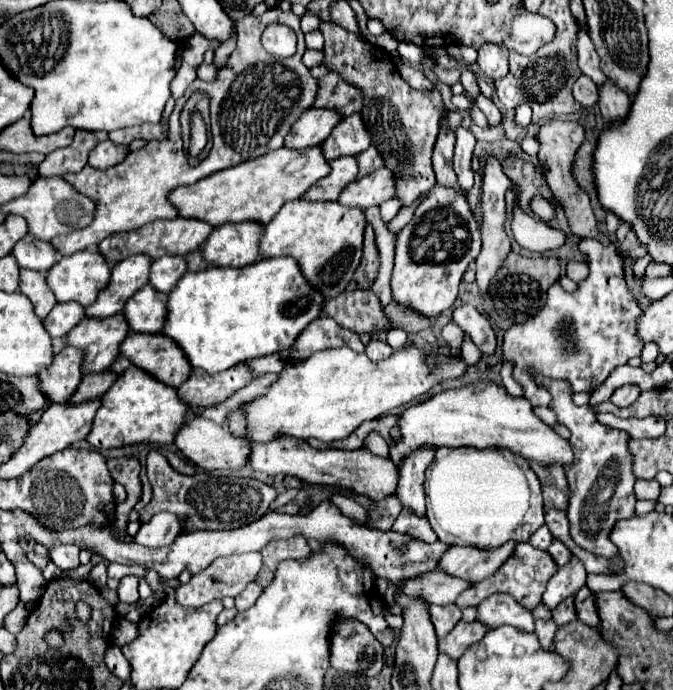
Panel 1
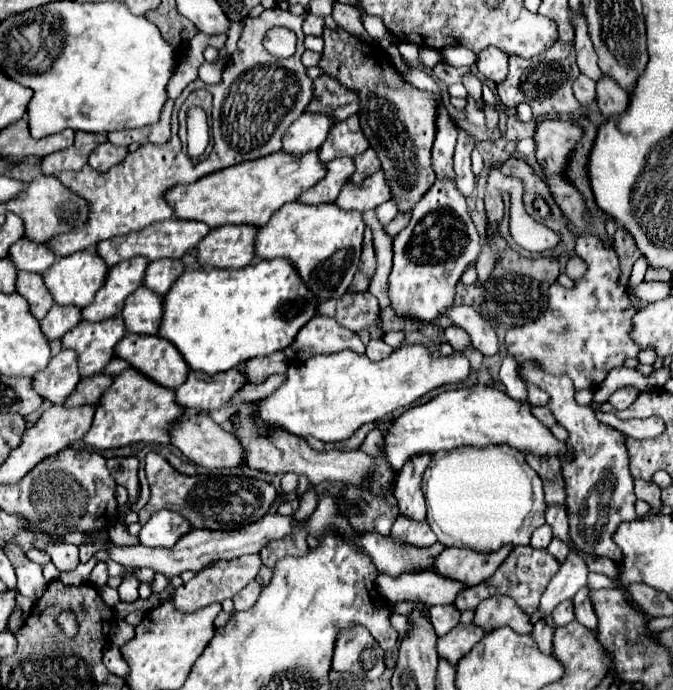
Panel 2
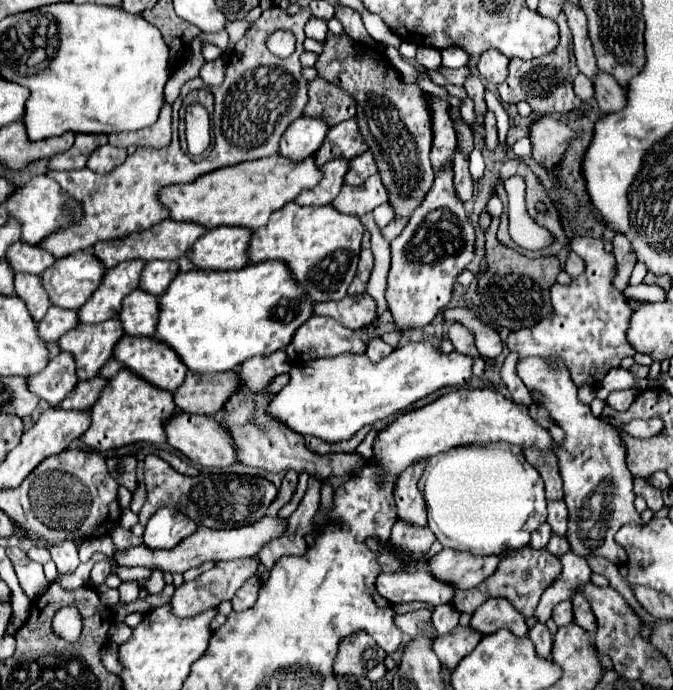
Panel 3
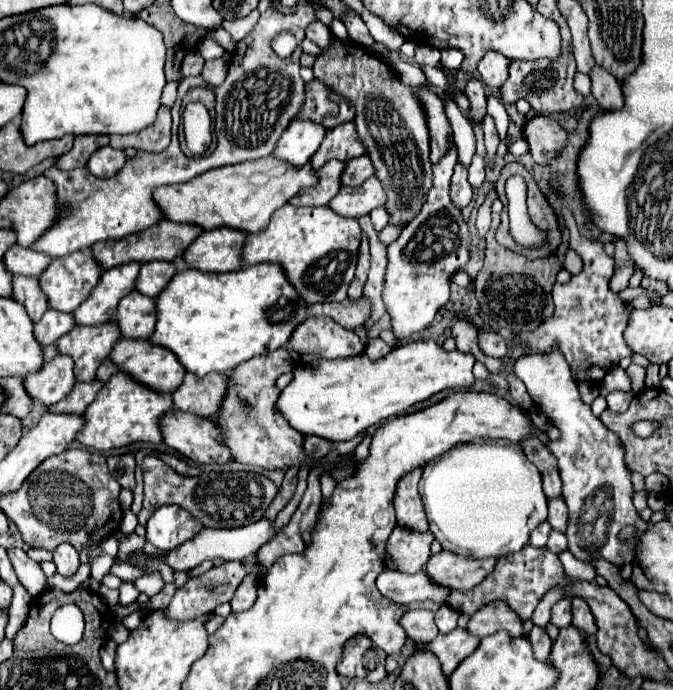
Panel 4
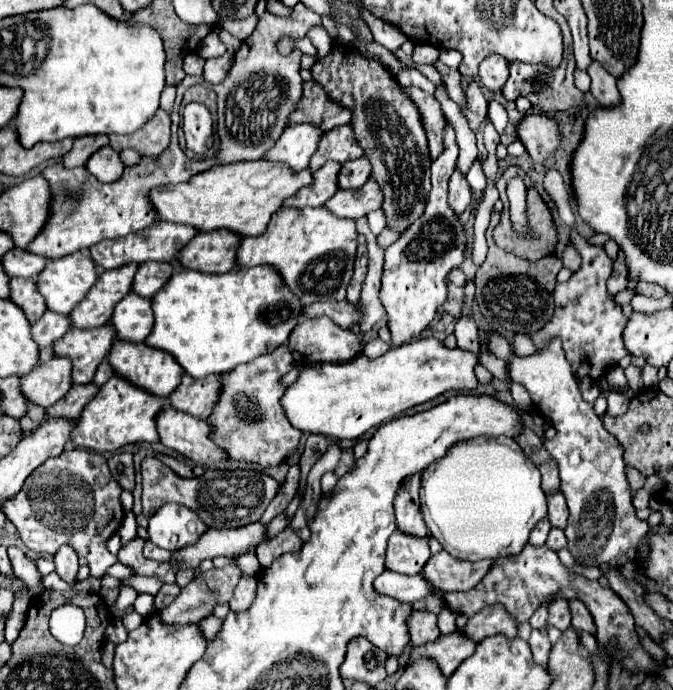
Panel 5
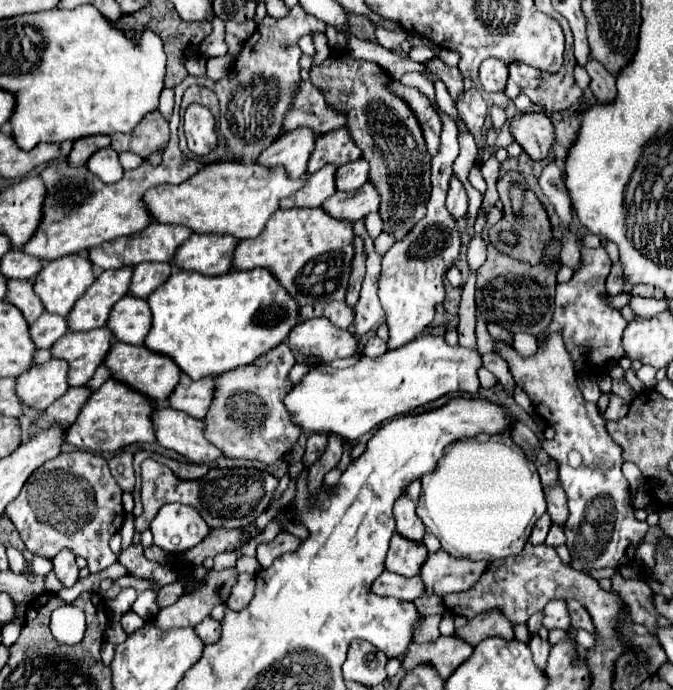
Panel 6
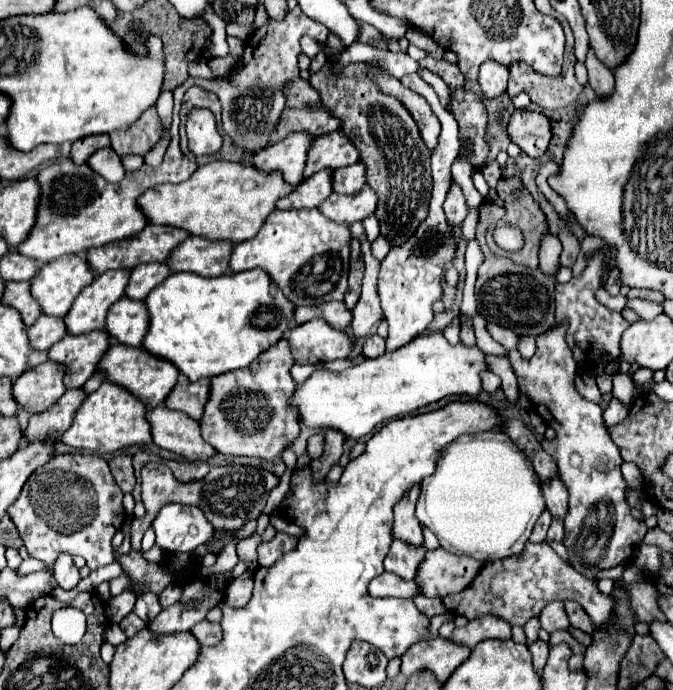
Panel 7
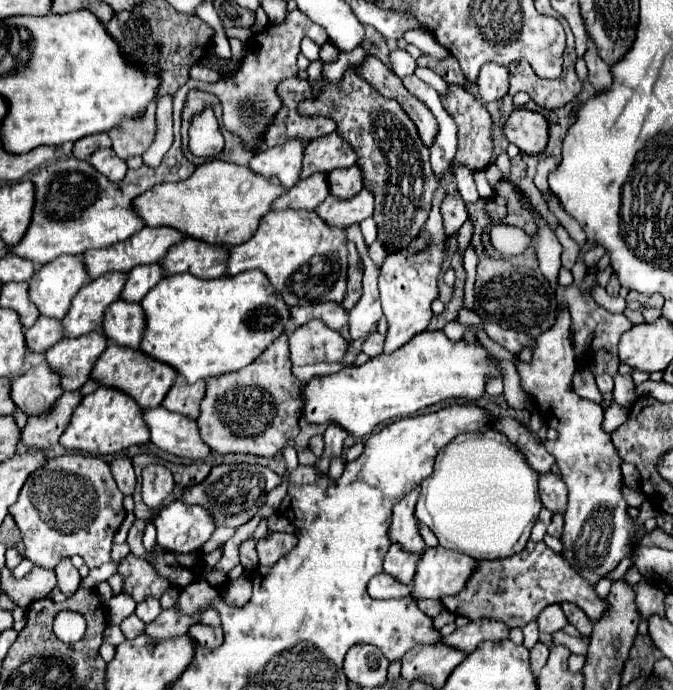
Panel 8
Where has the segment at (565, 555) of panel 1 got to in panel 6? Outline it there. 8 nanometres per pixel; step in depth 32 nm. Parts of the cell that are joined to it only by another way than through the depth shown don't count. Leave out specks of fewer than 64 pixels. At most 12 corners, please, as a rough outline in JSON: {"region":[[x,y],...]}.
{"region":[[552,524],[546,544],[564,544],[564,528]]}

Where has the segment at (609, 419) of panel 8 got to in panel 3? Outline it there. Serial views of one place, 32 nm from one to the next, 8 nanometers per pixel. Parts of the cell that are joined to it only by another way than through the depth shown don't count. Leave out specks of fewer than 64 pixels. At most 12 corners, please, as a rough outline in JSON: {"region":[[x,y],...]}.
{"region":[[636,390],[612,392],[606,402],[610,408],[624,412],[636,398]]}

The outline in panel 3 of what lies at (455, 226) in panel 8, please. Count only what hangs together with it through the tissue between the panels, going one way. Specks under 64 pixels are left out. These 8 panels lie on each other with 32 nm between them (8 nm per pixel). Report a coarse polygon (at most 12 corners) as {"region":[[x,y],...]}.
{"region":[[454,156],[454,194],[464,204],[474,196],[468,160]]}

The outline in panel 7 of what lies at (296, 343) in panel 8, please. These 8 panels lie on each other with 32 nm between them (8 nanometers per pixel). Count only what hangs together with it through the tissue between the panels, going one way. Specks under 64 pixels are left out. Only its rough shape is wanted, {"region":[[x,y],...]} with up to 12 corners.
{"region":[[310,320],[288,334],[294,364],[342,360],[352,340]]}

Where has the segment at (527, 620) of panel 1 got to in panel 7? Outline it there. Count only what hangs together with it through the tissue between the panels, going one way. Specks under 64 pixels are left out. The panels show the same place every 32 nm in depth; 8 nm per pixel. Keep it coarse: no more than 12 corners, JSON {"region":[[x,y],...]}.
{"region":[[480,616],[448,640],[472,650],[482,640],[510,640],[510,624]]}

